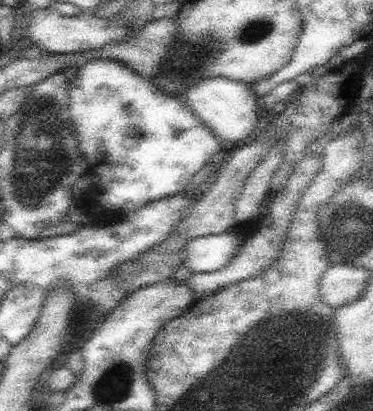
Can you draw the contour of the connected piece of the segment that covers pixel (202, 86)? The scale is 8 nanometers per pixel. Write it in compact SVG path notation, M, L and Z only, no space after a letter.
M206 77L190 86L184 96L191 109L209 126L224 142L235 144L252 134L258 133L257 108L261 103L252 86L226 77Z

